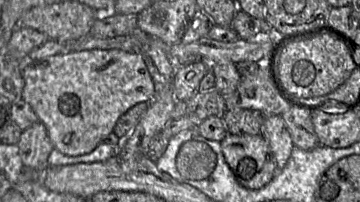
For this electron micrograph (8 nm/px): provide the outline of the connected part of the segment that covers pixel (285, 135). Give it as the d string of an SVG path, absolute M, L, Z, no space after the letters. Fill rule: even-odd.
M279 115L265 116L262 136L272 150L277 171L282 170L294 149L290 133L282 117Z

